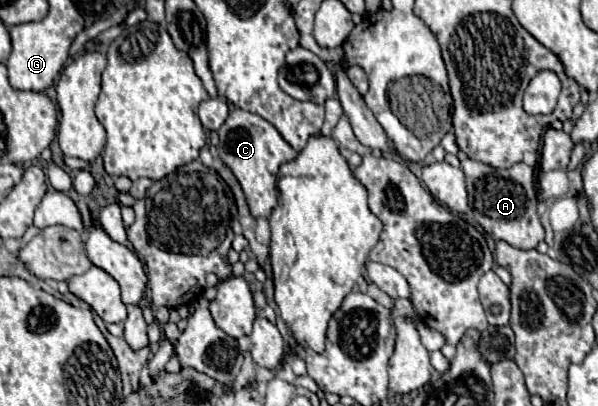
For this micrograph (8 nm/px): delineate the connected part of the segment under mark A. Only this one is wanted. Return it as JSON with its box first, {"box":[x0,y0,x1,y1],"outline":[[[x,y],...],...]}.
{"box":[461,159,545,249],"outline":[[[463,159],[461,169],[467,181],[471,217],[491,233],[495,241],[507,241],[519,249],[535,249],[537,243],[543,241],[545,231],[537,215],[533,167],[527,163],[515,163],[509,169],[495,169],[473,159]]]}

